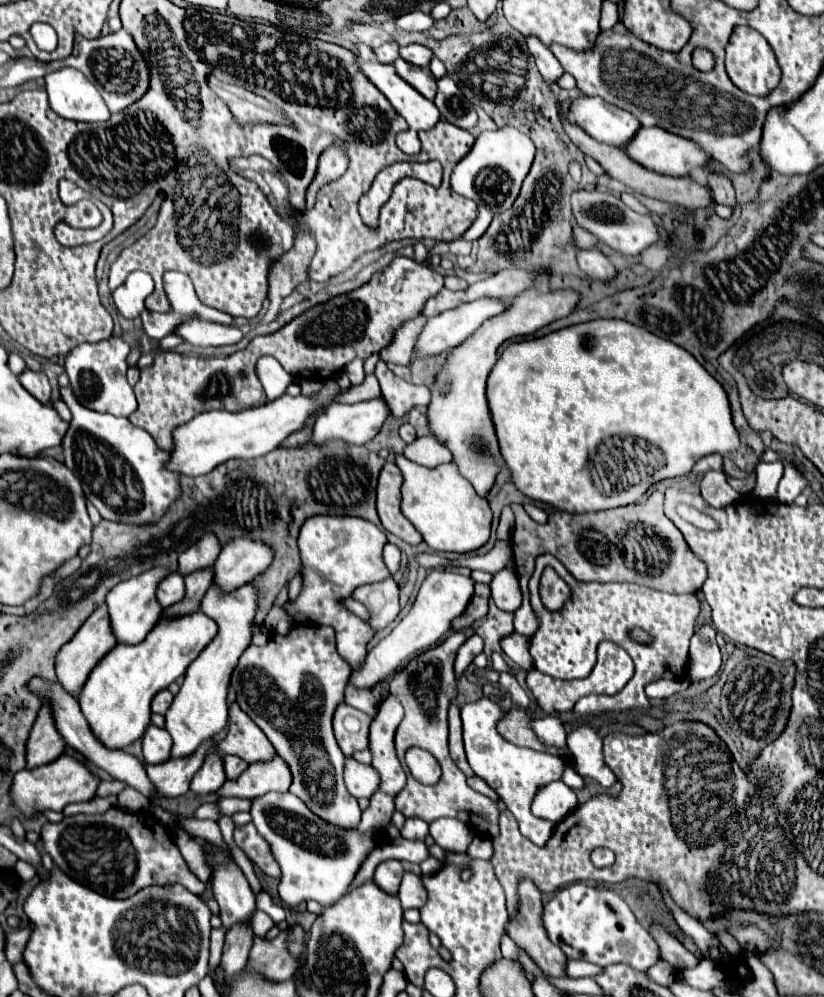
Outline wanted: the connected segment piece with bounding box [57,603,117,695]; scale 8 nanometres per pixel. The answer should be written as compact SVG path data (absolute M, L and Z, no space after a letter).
M103 603L83 625L81 629L75 633L75 637L61 647L59 655L57 655L57 679L63 685L63 689L71 695L77 695L83 687L83 683L87 681L87 675L91 673L91 669L95 667L95 663L99 663L99 657L105 657L113 647L117 645L115 635L111 631L111 621L109 621L109 613L107 613L107 605Z

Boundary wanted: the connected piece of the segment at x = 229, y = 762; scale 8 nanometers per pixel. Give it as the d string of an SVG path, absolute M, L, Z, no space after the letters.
M225 755L225 757L223 757L223 769L225 769L225 777L227 777L229 781L237 779L245 767L247 767L247 765L245 765L241 759L235 759L233 755Z

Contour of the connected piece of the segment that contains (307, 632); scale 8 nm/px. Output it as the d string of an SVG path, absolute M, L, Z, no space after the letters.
M315 625L295 627L287 637L273 635L265 647L257 645L247 647L247 651L241 655L239 665L231 675L231 685L237 691L239 707L255 721L255 725L259 725L259 729L267 735L267 739L275 747L277 755L289 767L293 775L289 791L297 795L315 815L339 827L357 827L361 819L361 809L357 805L357 799L347 791L343 783L345 755L339 749L331 729L333 713L337 705L343 701L343 691L349 677L351 677L351 667L343 663L343 659L335 649L335 631L331 627L315 627Z

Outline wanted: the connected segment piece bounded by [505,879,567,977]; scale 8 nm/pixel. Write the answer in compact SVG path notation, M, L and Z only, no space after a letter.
M521 879L517 885L517 893L519 893L519 903L515 909L515 917L509 919L507 927L505 927L505 935L511 937L535 963L537 967L553 977L565 977L565 961L567 957L559 951L559 947L555 947L553 943L549 943L547 933L543 931L543 921L539 921L541 909L543 909L543 901L541 901L541 891L535 887L535 883L531 879Z

